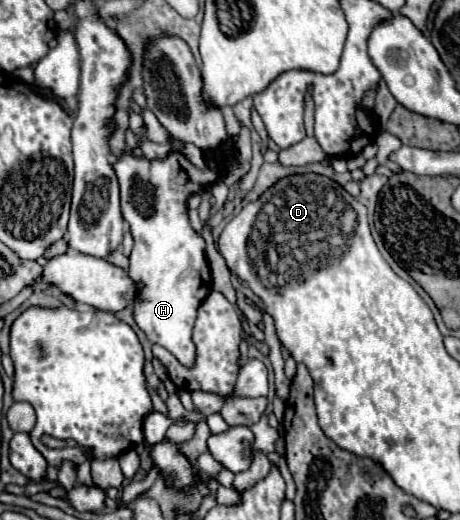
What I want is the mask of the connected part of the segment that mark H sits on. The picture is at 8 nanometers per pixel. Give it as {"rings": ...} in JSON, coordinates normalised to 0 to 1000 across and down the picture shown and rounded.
{"rings":[[[500,279],[478,283],[461,306],[448,306],[448,321],[439,329],[426,325],[396,294],[370,294],[357,310],[317,310],[296,306],[278,290],[248,313],[248,329],[261,348],[265,413],[291,456],[291,479],[278,494],[278,529],[296,548],[287,579],[291,617],[330,663],[361,667],[409,706],[422,698],[422,660],[413,644],[426,594],[457,563],[461,533],[443,490],[448,463],[413,437],[404,383],[417,367],[426,371],[443,356],[470,352],[483,340],[491,298],[504,298]]]}

